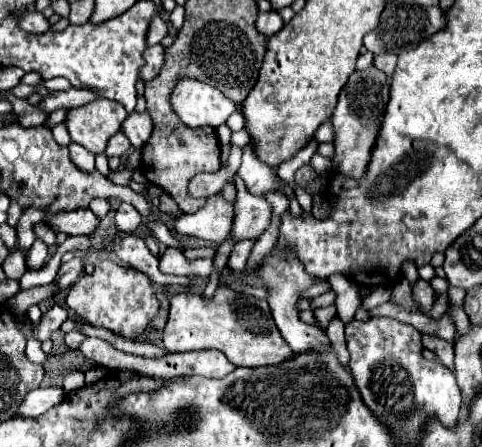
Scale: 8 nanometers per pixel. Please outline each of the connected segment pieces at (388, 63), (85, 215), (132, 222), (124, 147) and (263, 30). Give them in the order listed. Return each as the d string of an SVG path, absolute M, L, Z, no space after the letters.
M393 52L377 54L373 64L375 64L379 70L383 70L387 76L391 76L391 74L393 74L393 70L395 70L395 64L397 64L397 54L393 54Z
M89 208L77 212L61 212L53 216L53 230L67 232L69 236L93 234L97 226L99 226L99 218Z
M123 202L119 206L117 214L115 214L115 226L117 226L117 230L131 234L131 232L135 232L139 228L139 224L141 224L141 214L131 204Z
M117 132L107 144L107 156L123 156L125 152L129 152L129 148L131 148L129 138L123 132Z
M269 10L269 12L261 12L255 20L255 28L259 30L259 34L263 36L273 36L277 34L281 28L283 28L283 20L281 16L275 12L275 10Z

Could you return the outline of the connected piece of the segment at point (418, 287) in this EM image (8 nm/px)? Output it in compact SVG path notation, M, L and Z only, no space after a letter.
M419 280L415 286L413 286L413 298L415 302L421 306L423 312L429 312L431 310L431 296L435 296L433 288L429 282L425 280Z

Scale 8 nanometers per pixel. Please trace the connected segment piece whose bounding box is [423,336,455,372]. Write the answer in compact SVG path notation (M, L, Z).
M423 336L423 346L431 352L437 354L437 360L449 368L451 372L455 372L455 364L453 364L453 346L441 338L433 338L433 336Z

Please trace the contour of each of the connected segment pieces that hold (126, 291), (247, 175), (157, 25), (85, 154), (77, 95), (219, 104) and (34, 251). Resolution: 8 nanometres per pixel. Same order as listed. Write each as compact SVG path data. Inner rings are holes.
M101 258L95 264L91 274L85 274L77 280L77 284L69 290L65 304L71 308L83 322L107 328L125 338L135 338L143 334L149 322L159 314L159 300L155 296L153 284L143 272L133 268L123 268L111 258Z
M245 146L243 148L243 164L237 170L239 178L245 182L245 188L253 194L253 196L265 196L269 192L279 192L285 186L291 186L295 189L294 183L281 180L275 170L271 170L267 164L261 164L261 160L255 158L253 146Z
M155 16L153 18L153 22L151 22L151 26L149 26L149 36L147 36L147 44L149 46L153 46L153 44L159 44L165 36L167 36L167 32L169 32L169 28L167 28L167 24L159 18L159 16Z
M69 144L69 150L71 150L71 160L79 166L79 168L83 168L85 172L93 172L95 170L95 154L91 154L89 150L85 150L85 148L81 148L79 144Z
M69 88L65 92L51 92L39 106L45 112L53 112L55 108L77 108L89 104L89 100L97 100L99 94L87 88Z
M189 78L177 82L171 104L177 116L193 128L219 128L237 110L237 104L231 102L221 90Z
M37 238L37 242L33 242L33 246L29 248L29 254L27 254L27 266L29 266L31 270L39 270L39 268L43 266L45 258L47 258L47 252L49 252L47 244L45 244L43 240Z

